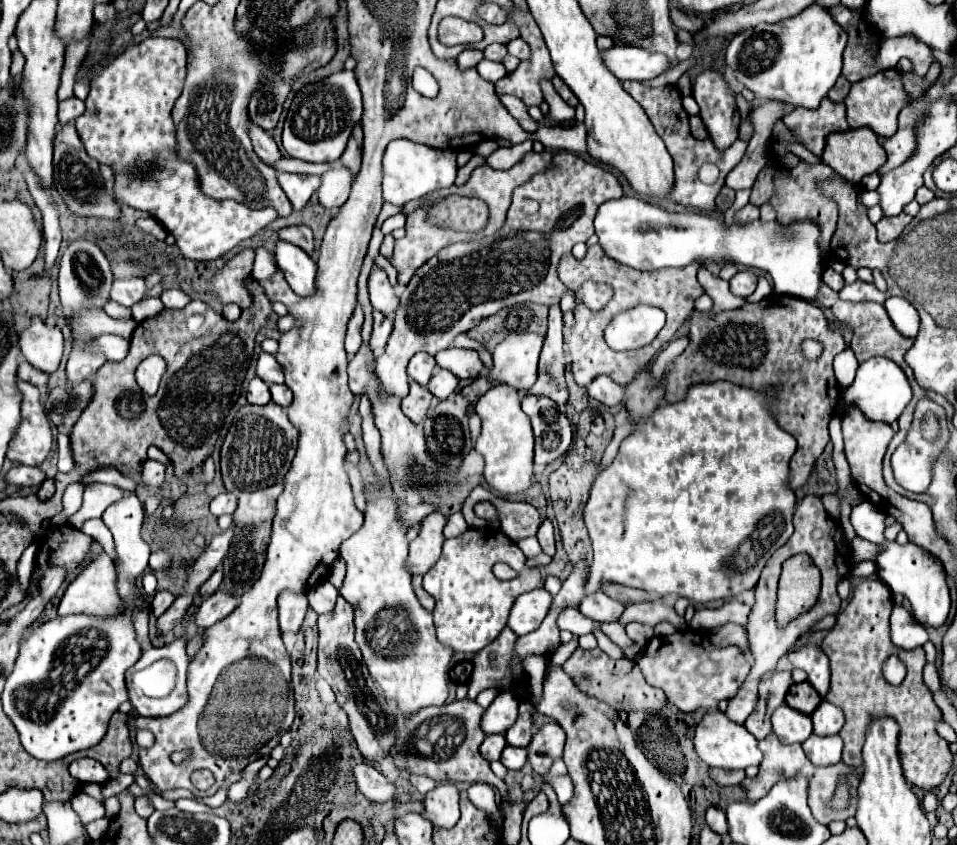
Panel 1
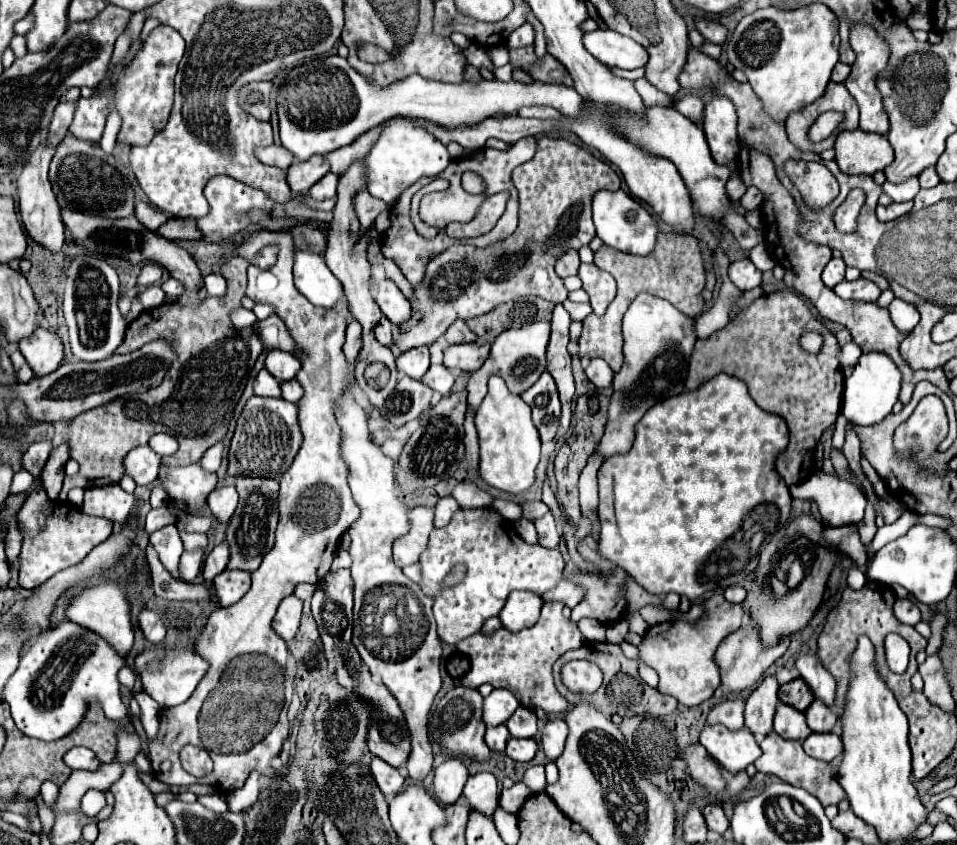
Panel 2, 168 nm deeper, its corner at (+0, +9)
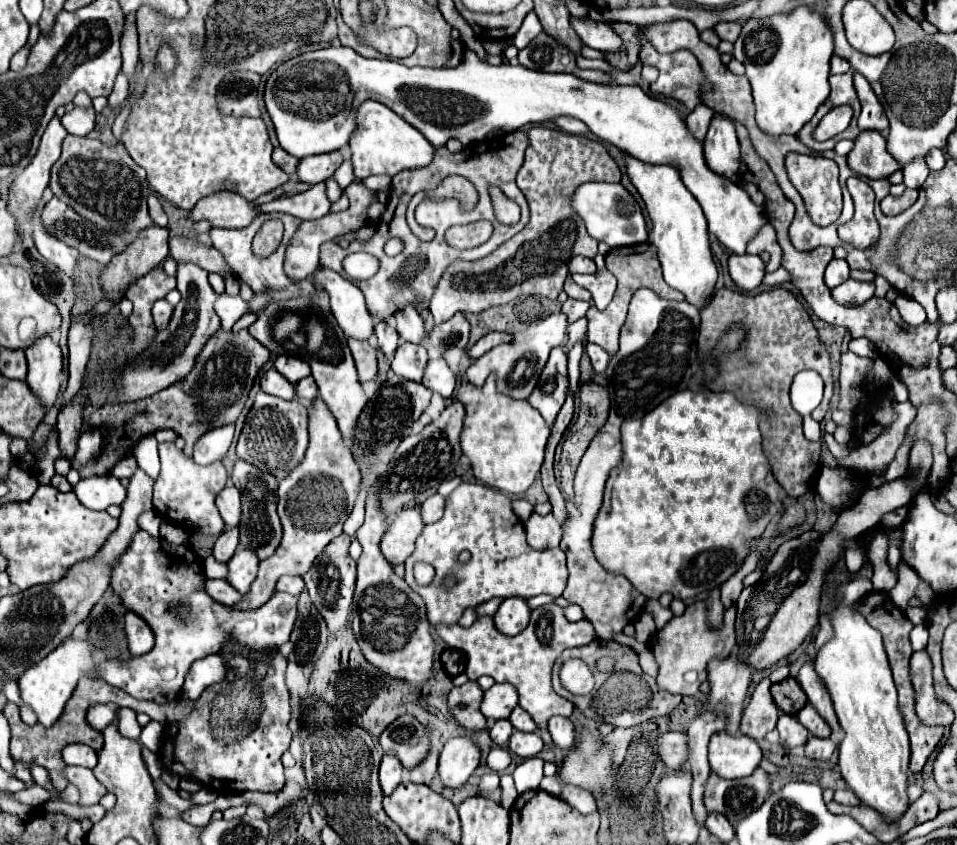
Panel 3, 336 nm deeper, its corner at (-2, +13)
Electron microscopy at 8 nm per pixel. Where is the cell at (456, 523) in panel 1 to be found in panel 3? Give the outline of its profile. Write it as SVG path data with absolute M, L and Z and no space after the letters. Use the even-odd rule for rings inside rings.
M434 493L432 497L428 497L422 503L422 519L426 523L436 523L442 519L444 515L444 507L446 507L446 499L440 493Z

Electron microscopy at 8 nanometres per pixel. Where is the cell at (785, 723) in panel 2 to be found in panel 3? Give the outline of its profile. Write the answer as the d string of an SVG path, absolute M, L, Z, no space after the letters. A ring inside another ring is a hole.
M782 713L778 717L776 729L780 733L780 743L784 747L804 745L808 741L808 735L810 735L810 733L806 733L806 729L802 729L802 725L798 725L796 715L788 715L788 713Z

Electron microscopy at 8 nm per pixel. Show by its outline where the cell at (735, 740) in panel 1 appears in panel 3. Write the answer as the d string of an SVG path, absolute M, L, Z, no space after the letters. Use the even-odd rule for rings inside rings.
M726 731L714 733L710 739L710 767L714 773L718 773L724 779L740 779L750 775L760 759L762 749L758 741L752 737L746 737L744 733L730 735Z

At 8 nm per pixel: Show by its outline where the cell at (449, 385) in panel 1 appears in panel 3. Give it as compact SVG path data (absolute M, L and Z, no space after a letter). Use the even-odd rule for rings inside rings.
M444 359L428 361L422 385L440 393L442 397L450 397L454 391L454 385L456 385L456 375L450 371L450 367L446 365Z

